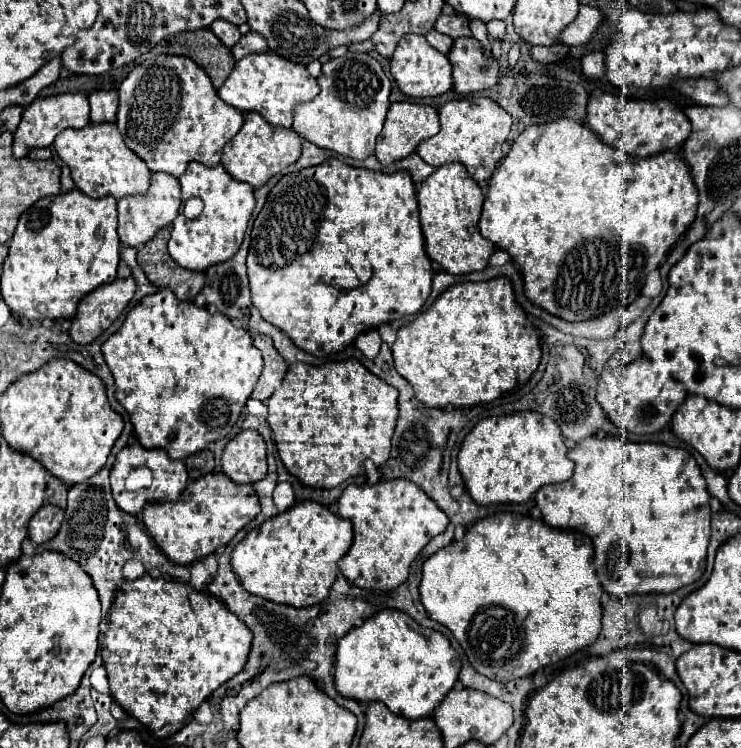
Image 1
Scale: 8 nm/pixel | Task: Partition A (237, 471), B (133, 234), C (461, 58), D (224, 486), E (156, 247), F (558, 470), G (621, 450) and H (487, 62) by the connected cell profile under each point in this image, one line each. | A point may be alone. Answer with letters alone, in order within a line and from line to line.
A
B
C H
D
E
F
G

